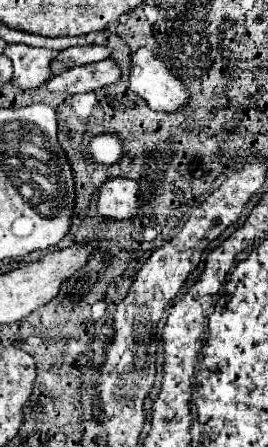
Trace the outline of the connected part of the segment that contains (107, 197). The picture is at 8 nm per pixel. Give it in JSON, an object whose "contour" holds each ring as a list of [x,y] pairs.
{"contour":[[[109,177],[99,191],[99,215],[107,219],[133,219],[141,215],[141,191],[137,181]]]}

